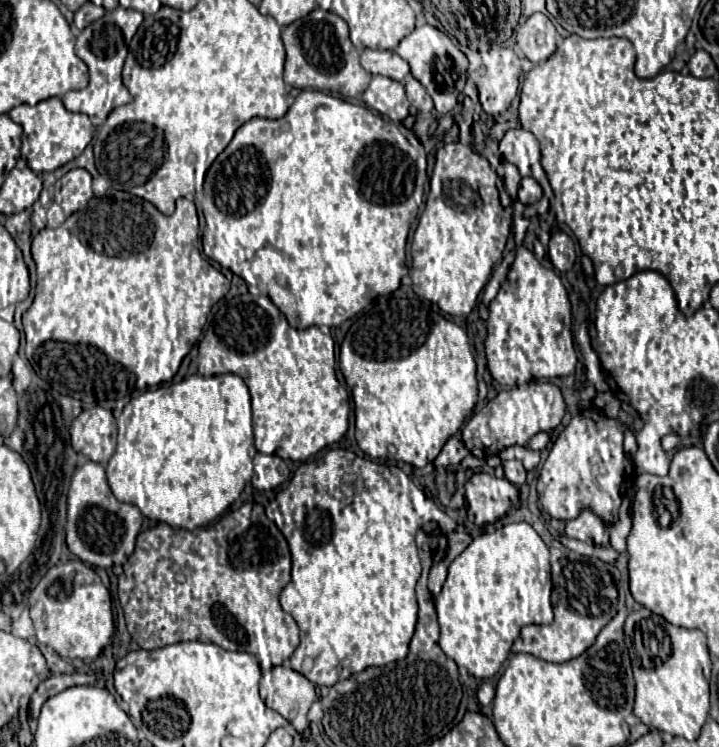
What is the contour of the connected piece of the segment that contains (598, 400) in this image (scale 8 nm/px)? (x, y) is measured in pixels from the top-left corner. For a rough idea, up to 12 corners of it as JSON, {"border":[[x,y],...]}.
{"border":[[612,391],[597,392],[593,405],[606,411],[612,418],[618,417],[621,402]]}

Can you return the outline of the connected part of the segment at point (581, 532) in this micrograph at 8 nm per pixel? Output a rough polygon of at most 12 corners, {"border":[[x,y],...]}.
{"border":[[591,509],[567,521],[565,535],[609,543],[607,524]]}

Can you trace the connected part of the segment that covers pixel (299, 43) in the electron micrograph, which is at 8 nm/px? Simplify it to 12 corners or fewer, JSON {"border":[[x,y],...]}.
{"border":[[335,13],[283,29],[285,83],[359,97],[371,81]]}

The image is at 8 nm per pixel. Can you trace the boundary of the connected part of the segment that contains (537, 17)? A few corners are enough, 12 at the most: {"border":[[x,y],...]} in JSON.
{"border":[[543,13],[517,29],[529,61],[543,63],[557,51],[557,29]]}

